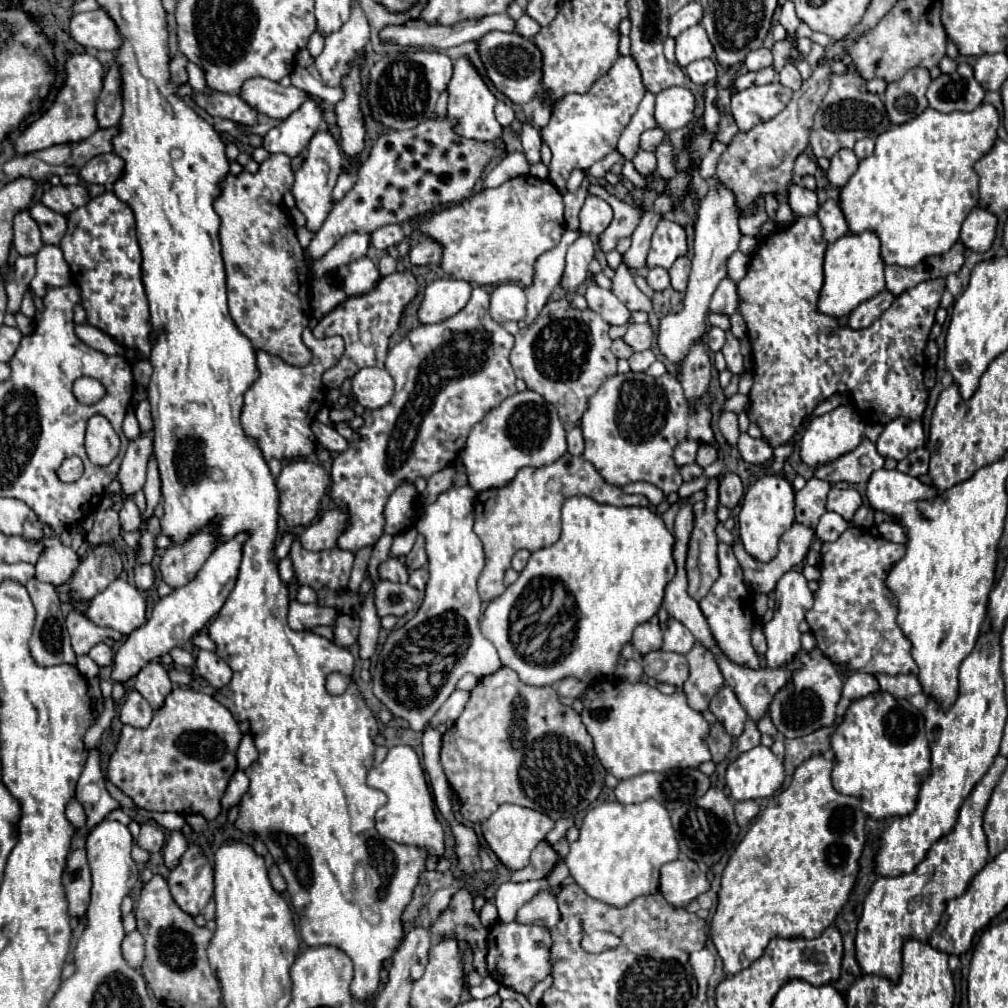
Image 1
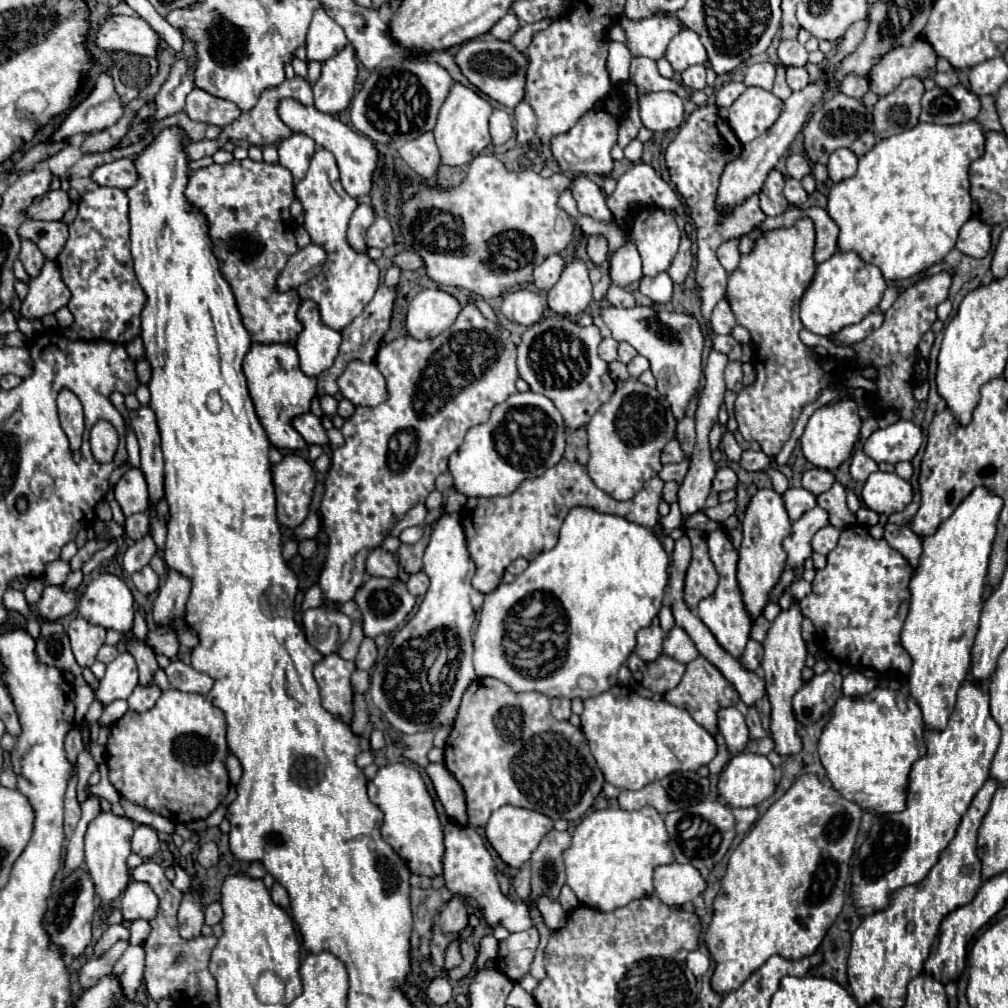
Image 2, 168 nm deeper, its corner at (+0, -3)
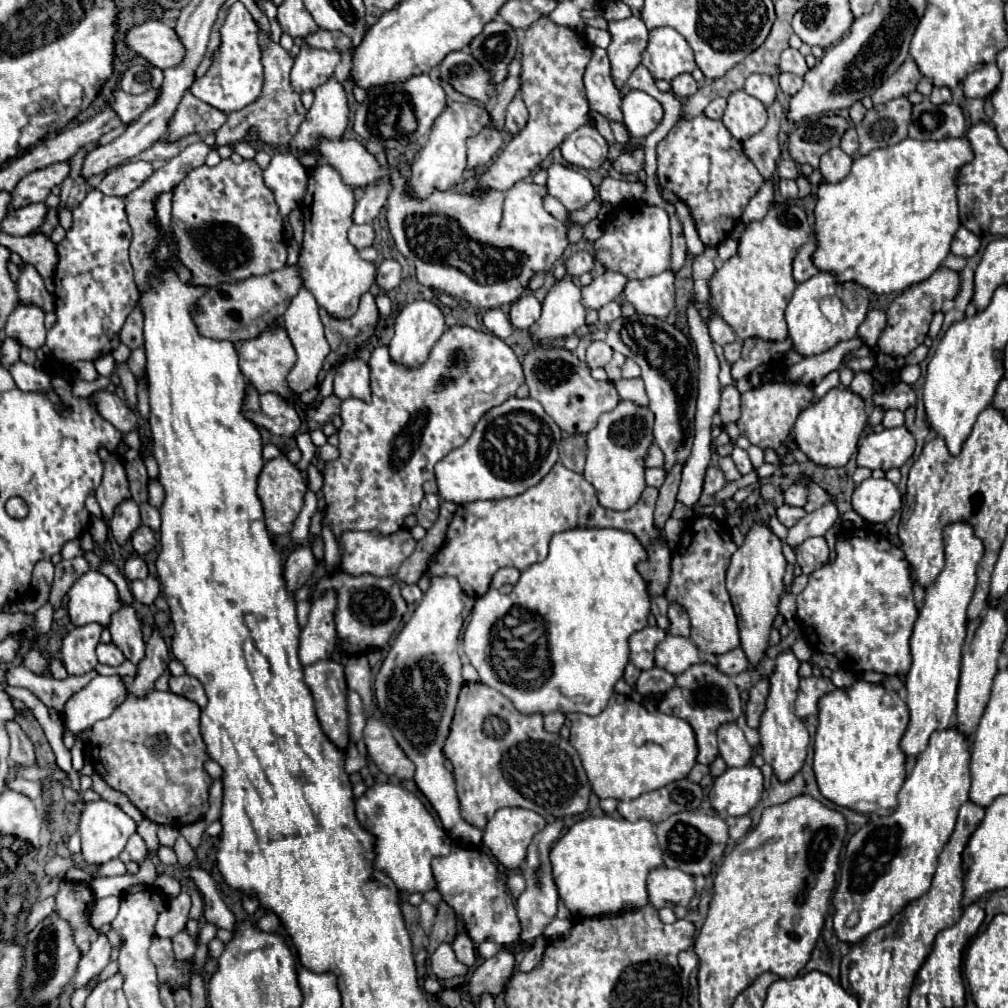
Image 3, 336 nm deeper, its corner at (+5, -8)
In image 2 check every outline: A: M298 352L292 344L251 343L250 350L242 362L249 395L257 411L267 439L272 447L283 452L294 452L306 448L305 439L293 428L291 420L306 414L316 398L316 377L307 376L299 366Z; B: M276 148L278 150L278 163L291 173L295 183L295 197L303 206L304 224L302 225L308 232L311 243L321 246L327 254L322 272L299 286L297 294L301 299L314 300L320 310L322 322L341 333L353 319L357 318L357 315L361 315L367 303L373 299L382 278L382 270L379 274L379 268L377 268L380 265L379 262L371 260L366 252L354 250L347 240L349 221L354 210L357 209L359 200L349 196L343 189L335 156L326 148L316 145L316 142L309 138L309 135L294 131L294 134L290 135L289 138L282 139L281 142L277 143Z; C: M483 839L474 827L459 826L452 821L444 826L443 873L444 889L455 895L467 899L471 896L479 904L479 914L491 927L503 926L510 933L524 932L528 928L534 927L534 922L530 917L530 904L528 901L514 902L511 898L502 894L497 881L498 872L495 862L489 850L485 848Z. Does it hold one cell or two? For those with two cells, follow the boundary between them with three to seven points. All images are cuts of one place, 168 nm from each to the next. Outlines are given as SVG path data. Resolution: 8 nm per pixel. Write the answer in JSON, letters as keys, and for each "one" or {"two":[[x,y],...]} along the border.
{"A":"one","B":{"two":[[316,145],[306,173],[295,184]]},"C":"one"}

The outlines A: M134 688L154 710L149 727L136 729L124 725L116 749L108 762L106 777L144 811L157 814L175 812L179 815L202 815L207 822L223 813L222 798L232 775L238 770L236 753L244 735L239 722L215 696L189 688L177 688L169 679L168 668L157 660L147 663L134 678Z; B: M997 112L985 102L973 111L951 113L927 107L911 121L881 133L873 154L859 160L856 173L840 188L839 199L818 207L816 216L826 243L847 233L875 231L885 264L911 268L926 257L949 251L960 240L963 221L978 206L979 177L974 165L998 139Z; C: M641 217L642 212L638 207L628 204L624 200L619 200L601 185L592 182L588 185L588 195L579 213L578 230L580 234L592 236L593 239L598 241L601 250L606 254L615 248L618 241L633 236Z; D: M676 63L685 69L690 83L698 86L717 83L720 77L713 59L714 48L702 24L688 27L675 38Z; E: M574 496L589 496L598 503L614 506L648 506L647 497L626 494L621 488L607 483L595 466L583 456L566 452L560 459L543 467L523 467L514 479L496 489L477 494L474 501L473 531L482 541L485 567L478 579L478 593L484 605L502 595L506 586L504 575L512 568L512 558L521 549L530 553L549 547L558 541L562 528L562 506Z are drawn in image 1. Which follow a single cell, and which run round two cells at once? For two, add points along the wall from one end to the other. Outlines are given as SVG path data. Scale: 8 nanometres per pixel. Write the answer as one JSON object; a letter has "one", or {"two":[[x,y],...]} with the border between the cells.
{"A":{"two":[[174,686],[165,697],[162,705],[154,710]]},"B":{"two":[[838,199],[844,216],[850,232]]},"C":{"two":[[588,194],[600,196],[612,209],[612,221],[597,239]]},"D":{"two":[[712,58],[706,57],[693,60],[685,69]]},"E":"one"}

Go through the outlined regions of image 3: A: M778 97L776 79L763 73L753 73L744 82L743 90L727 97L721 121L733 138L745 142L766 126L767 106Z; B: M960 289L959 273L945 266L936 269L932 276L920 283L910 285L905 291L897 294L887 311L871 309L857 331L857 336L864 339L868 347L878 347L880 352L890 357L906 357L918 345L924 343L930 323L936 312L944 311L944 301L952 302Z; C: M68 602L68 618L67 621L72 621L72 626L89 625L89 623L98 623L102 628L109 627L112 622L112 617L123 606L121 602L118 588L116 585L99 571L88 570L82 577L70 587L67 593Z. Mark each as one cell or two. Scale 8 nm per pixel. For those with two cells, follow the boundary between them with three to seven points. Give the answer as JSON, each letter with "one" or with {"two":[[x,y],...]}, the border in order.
{"A":{"two":[[742,90],[755,96],[766,106]]},"B":{"two":[[885,311],[885,327],[875,340],[875,346]]},"C":"one"}

